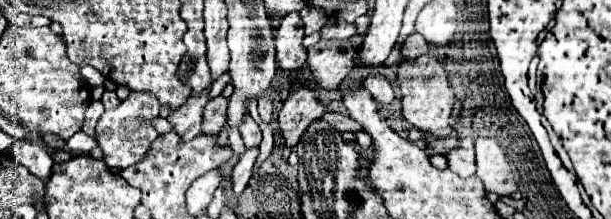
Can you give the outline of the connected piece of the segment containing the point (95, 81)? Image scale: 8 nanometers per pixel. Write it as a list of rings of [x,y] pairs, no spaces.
[[[89,65],[80,67],[80,74],[82,75],[82,79],[84,79],[90,87],[102,86],[106,80],[106,77],[104,77],[102,73]]]

